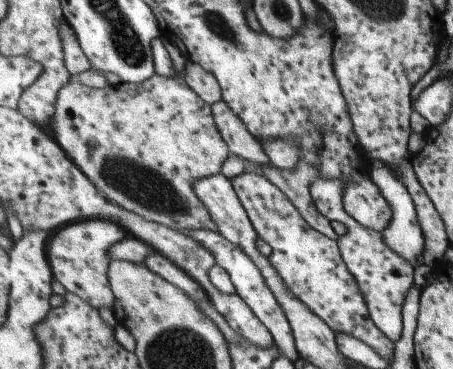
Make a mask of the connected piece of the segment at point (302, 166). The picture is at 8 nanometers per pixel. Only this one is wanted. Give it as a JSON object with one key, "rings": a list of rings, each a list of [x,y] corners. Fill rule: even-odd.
{"rings":[[[300,160],[294,170],[284,170],[270,162],[264,166],[258,166],[258,169],[262,170],[263,175],[289,197],[314,229],[332,240],[339,238],[330,220],[320,213],[311,196],[311,183],[316,179],[314,164],[310,164],[308,160]]]}

